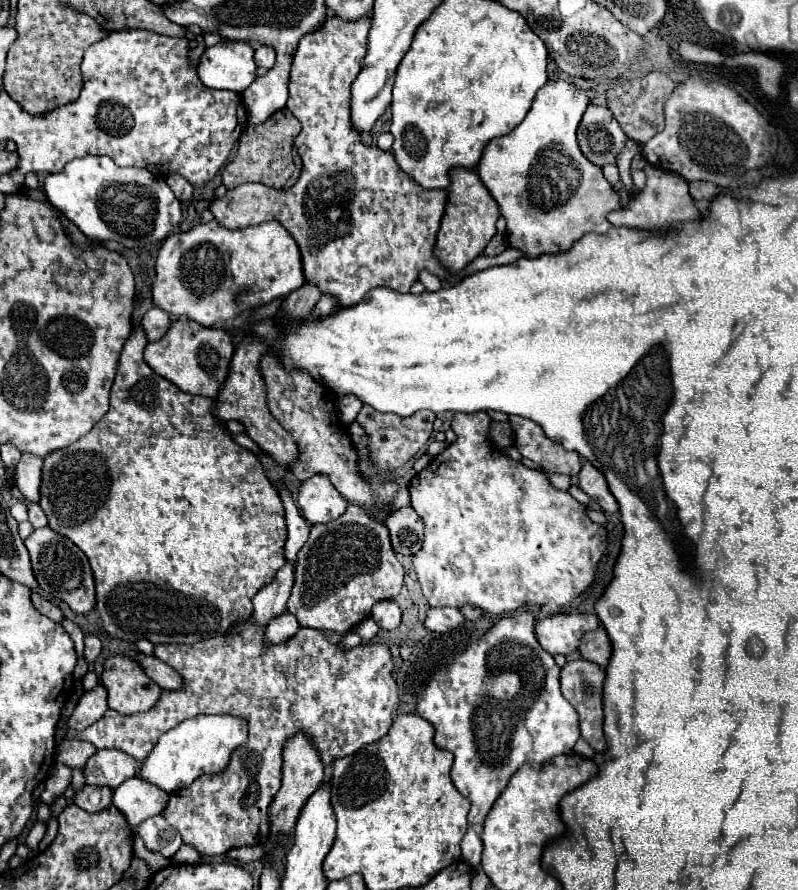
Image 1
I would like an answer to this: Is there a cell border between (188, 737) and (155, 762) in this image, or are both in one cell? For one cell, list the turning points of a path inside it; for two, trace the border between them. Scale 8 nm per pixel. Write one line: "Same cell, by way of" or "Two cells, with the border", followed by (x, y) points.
Same cell, by way of (168, 739)

